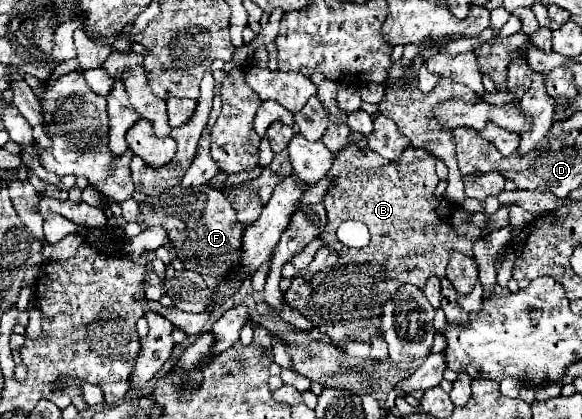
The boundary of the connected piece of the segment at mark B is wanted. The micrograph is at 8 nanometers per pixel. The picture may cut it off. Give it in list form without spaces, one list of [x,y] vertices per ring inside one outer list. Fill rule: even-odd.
[[[352,142],[336,152],[328,172],[332,188],[322,200],[330,228],[322,236],[326,246],[340,252],[340,262],[316,272],[310,280],[294,276],[290,288],[282,294],[284,304],[308,318],[314,328],[328,332],[328,338],[334,342],[370,344],[374,336],[382,336],[382,306],[402,284],[424,288],[430,276],[444,278],[444,268],[452,252],[464,252],[472,258],[476,240],[508,224],[510,206],[502,204],[498,212],[486,218],[488,228],[478,228],[470,222],[472,214],[468,210],[444,198],[438,200],[434,196],[438,184],[434,164],[436,158],[432,154],[414,146],[408,146],[400,160],[384,160],[370,148],[358,148]],[[348,214],[350,218],[364,222],[372,234],[370,244],[362,250],[348,248],[334,236]]]

